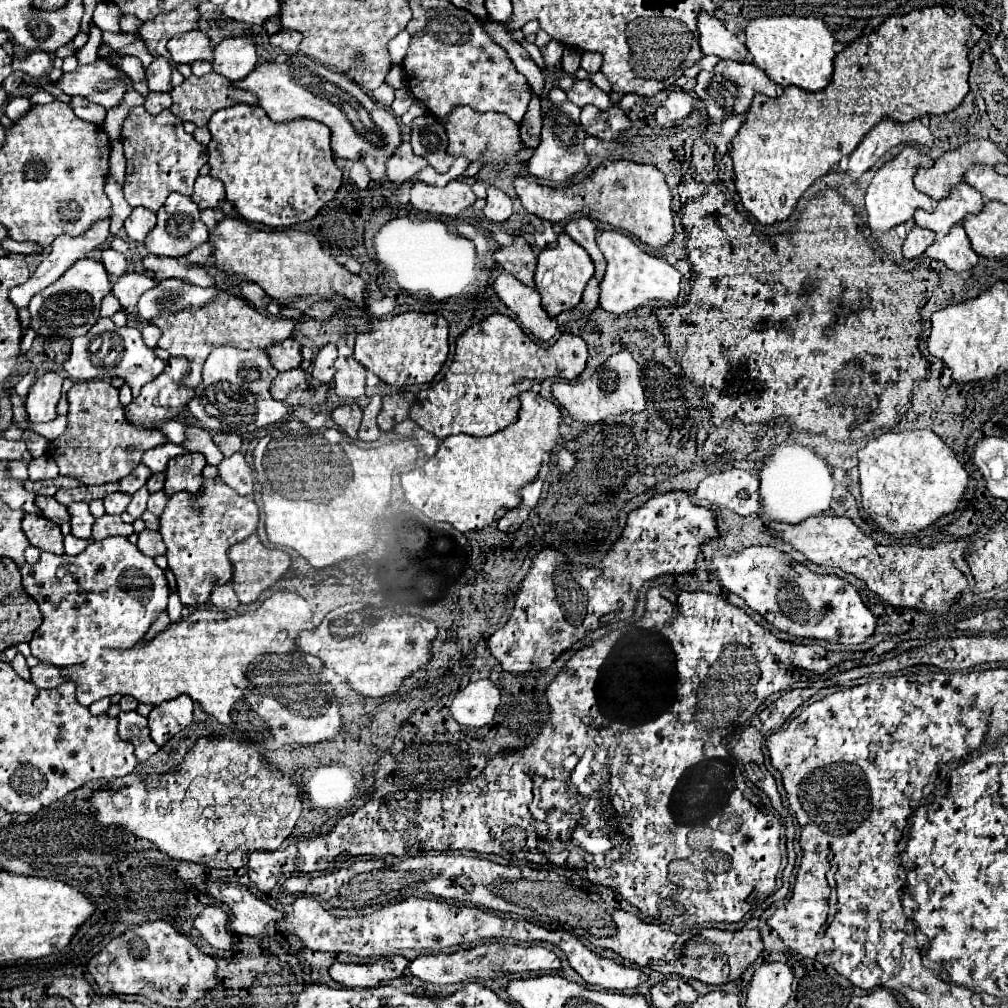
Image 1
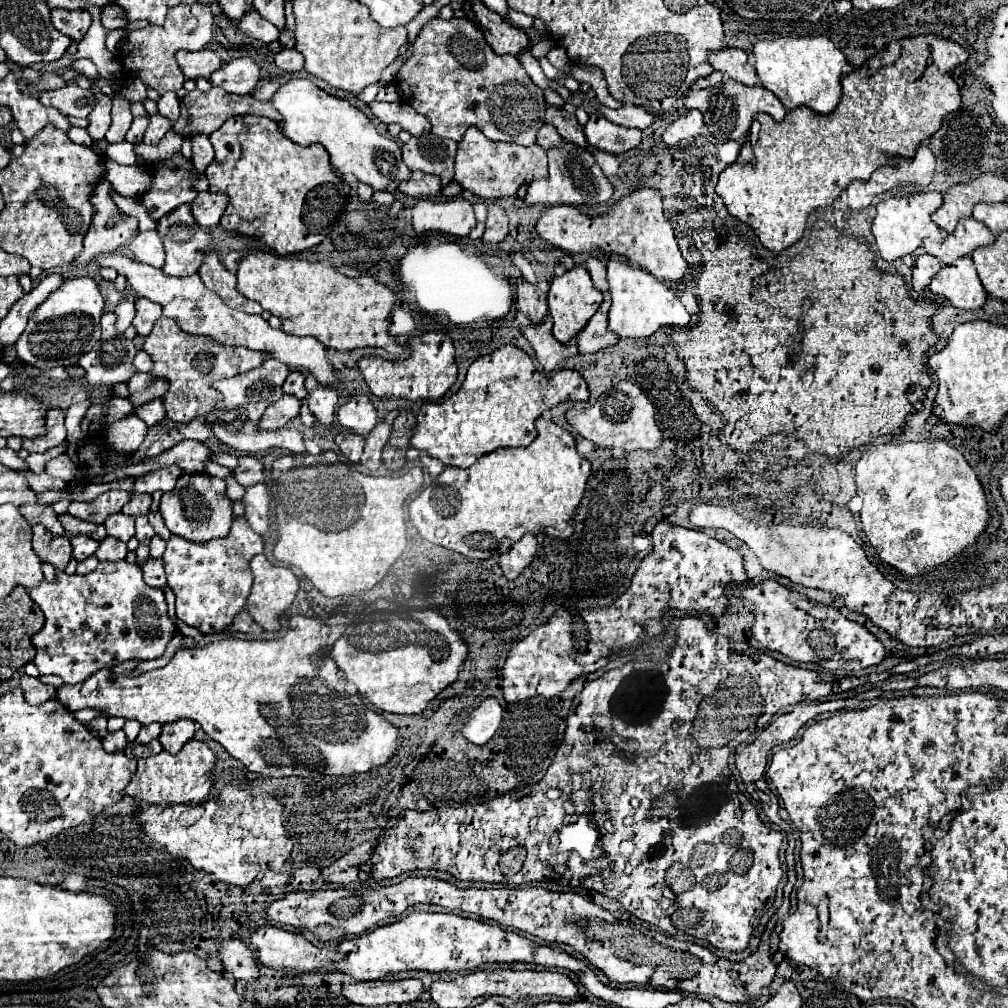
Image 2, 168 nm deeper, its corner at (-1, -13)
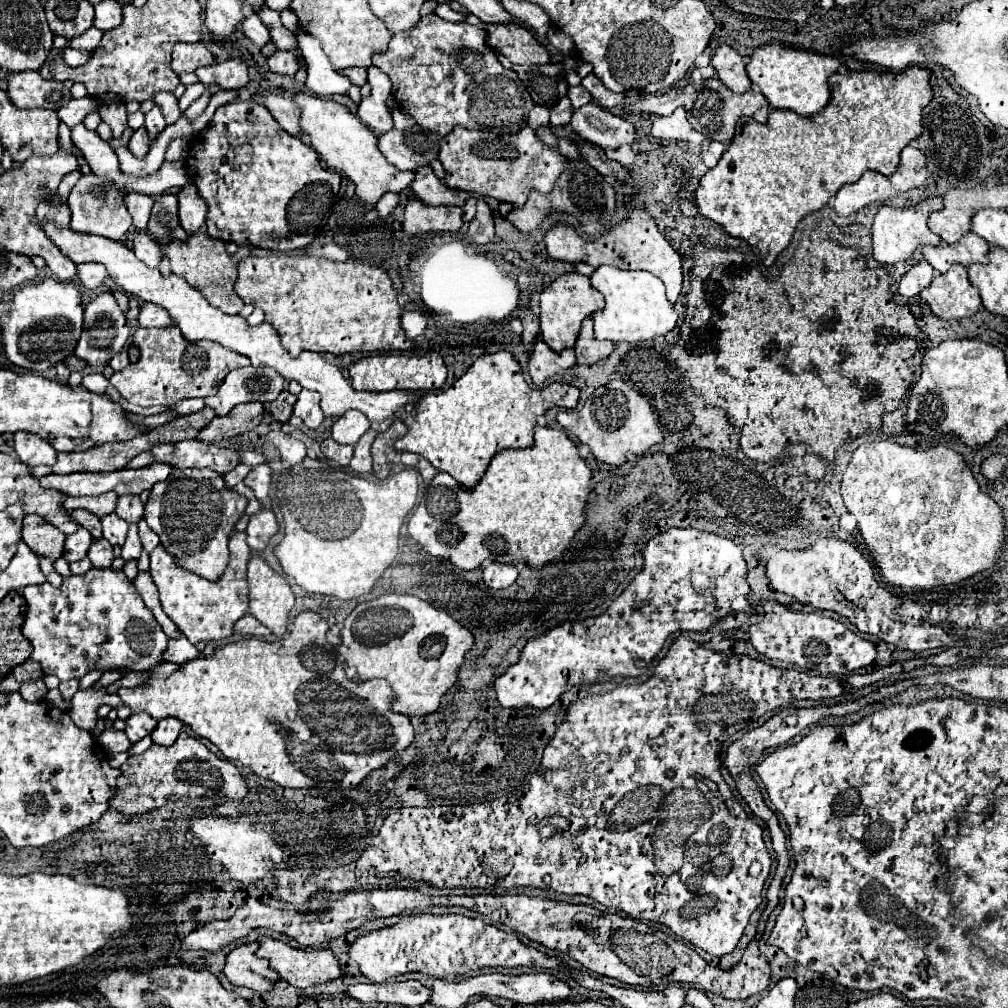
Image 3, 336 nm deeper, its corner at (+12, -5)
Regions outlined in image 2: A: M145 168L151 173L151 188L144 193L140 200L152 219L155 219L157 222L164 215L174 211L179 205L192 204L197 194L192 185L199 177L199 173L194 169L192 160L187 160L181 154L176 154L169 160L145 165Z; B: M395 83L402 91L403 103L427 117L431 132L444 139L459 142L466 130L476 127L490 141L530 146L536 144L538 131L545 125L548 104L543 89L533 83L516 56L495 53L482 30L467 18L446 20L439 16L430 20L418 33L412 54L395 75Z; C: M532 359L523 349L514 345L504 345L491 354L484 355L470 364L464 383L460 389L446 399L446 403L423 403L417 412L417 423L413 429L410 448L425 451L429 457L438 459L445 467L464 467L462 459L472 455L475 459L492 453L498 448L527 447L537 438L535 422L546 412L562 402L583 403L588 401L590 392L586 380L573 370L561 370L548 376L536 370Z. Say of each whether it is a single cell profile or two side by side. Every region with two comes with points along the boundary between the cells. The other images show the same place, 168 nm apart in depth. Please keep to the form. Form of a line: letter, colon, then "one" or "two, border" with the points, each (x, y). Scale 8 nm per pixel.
A: one
B: one
C: one

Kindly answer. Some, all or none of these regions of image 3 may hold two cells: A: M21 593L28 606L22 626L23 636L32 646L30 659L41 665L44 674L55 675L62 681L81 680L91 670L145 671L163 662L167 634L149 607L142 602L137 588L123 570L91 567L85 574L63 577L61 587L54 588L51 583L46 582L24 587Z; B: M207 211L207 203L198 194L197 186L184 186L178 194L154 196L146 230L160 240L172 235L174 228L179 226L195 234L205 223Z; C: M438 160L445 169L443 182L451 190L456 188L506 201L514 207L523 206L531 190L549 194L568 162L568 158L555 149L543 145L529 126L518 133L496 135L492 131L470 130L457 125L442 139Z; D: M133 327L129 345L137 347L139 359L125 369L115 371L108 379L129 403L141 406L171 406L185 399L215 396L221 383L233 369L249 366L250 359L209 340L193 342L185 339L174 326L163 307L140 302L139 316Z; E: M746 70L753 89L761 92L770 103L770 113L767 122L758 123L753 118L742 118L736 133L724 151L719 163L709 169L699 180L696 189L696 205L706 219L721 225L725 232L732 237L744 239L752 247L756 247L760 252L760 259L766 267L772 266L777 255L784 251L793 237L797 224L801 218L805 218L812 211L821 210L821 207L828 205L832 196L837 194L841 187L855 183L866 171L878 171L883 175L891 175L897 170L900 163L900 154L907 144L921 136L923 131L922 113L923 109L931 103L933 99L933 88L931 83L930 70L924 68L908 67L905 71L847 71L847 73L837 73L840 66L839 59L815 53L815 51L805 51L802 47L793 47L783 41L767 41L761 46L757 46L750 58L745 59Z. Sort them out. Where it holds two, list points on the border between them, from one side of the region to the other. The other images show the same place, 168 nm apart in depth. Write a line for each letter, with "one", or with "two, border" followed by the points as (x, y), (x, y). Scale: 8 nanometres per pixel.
A: one
B: two, border (176, 194), (177, 210), (180, 225)
C: one
D: two, border (173, 325), (160, 327), (137, 326)
E: two, border (836, 72), (827, 78), (830, 96), (817, 112), (800, 115), (786, 108), (771, 109)

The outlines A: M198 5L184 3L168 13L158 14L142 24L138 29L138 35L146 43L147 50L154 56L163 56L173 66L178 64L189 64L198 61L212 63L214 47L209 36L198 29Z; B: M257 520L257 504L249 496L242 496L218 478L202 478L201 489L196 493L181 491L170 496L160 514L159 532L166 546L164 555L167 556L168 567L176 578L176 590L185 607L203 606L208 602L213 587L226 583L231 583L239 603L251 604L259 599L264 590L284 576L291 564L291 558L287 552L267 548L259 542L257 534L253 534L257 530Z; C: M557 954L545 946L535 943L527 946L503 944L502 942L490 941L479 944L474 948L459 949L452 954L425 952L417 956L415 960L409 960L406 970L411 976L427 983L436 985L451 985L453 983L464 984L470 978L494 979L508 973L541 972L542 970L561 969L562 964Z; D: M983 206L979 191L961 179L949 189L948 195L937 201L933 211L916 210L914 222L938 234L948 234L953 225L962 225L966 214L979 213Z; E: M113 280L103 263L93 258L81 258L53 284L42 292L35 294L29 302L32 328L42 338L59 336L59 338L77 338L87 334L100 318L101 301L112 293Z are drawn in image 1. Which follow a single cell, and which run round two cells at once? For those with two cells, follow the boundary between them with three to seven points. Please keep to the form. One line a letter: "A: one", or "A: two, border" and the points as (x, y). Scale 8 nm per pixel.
A: two, border (197, 29), (194, 28), (177, 33), (166, 43), (166, 50), (172, 62)
B: two, border (252, 534), (237, 541), (227, 550), (227, 557), (232, 566), (230, 582)
C: one
D: one
E: one

